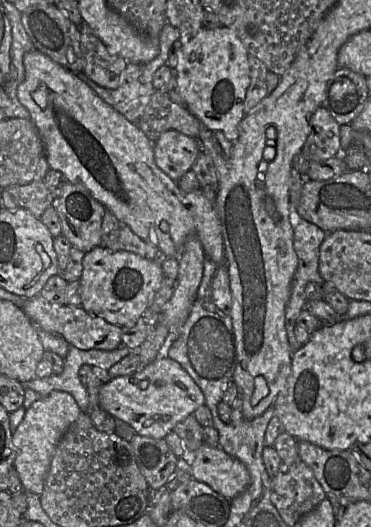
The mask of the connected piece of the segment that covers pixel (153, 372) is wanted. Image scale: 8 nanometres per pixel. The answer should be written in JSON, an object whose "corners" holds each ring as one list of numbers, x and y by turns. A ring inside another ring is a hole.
{"corners":[[156,358,135,373,112,378,99,391,99,404,112,417,128,423,136,434,164,439,175,425,205,404,203,392,176,361]]}

